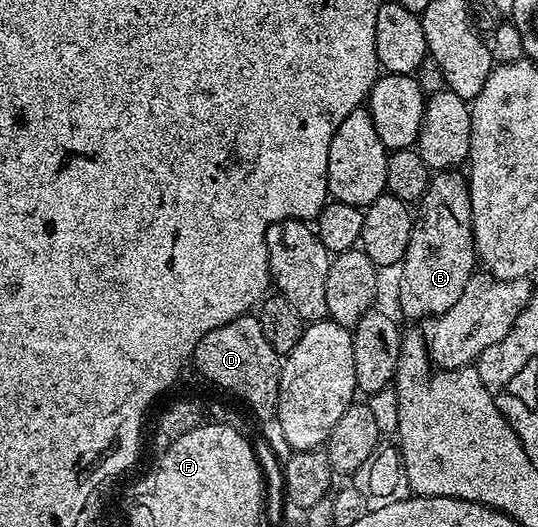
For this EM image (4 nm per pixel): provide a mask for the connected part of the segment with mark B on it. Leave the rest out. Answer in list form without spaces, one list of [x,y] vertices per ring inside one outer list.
[[[454,169],[439,170],[416,207],[406,257],[400,264],[406,280],[398,291],[398,307],[410,319],[429,320],[452,309],[476,271],[470,188],[467,176],[458,173]]]

